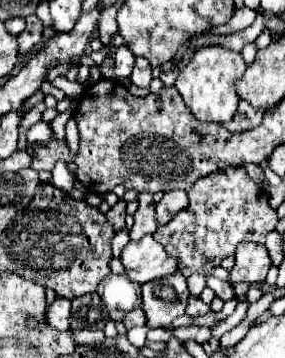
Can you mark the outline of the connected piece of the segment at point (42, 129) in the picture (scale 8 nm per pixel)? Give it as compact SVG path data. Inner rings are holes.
M38 122L28 130L28 142L36 144L36 142L46 142L52 138L52 128L46 122Z

